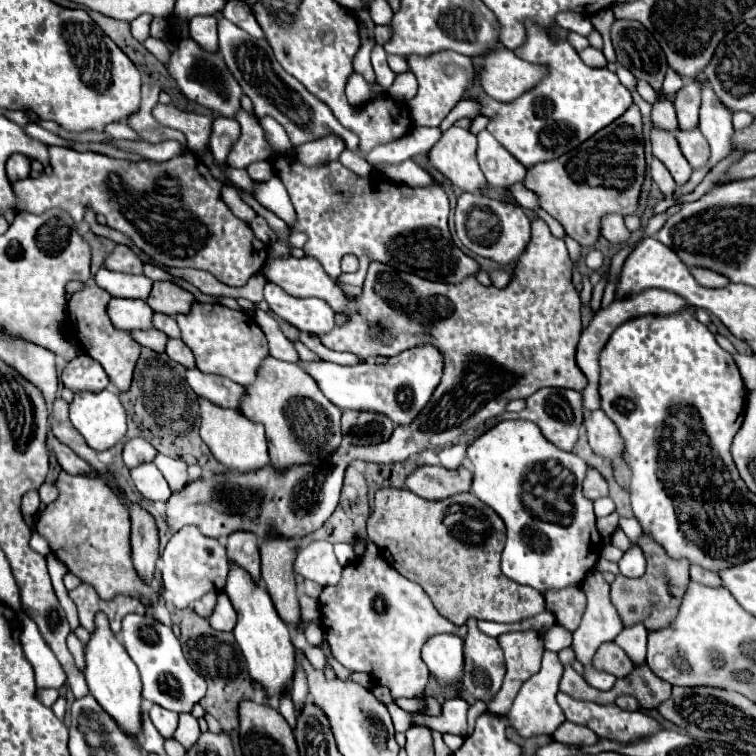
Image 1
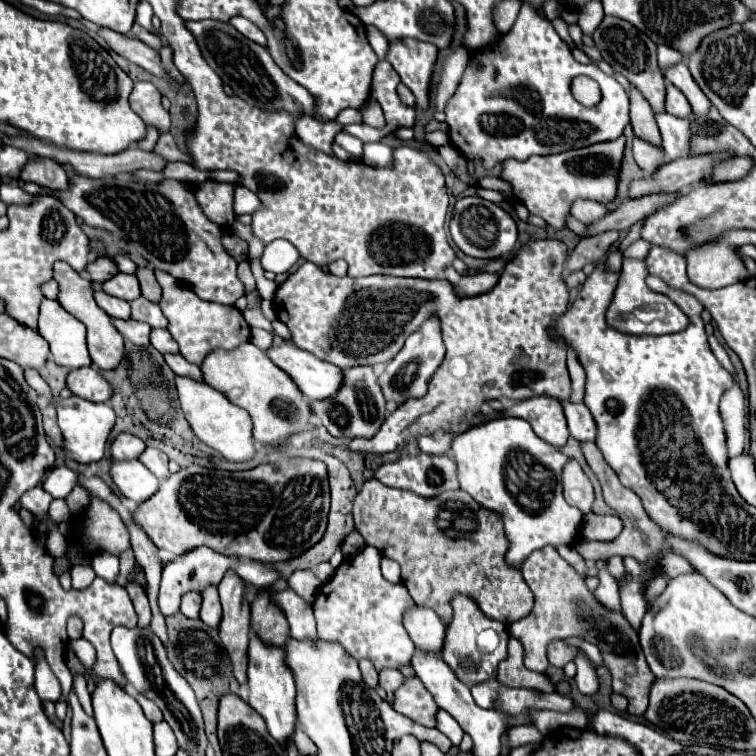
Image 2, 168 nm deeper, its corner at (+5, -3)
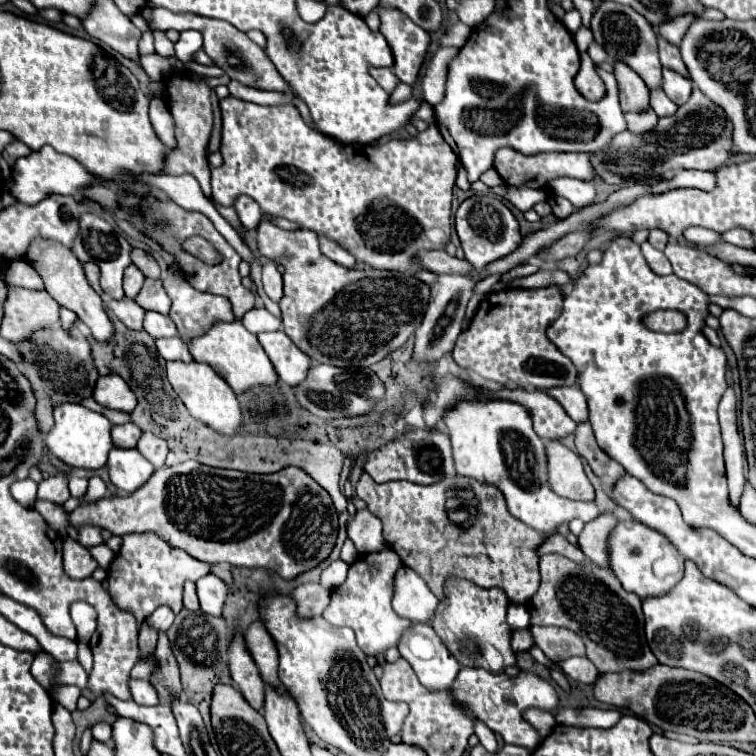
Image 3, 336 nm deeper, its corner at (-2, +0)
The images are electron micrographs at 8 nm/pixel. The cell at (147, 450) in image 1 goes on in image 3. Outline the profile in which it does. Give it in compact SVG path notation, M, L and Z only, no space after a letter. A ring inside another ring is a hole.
M132 422L112 428L112 442L116 448L134 448L140 436L142 436L142 430Z

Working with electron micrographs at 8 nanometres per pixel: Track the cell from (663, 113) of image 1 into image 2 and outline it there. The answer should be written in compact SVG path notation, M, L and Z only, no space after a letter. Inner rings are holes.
M605 15L601 25L593 33L593 41L601 57L613 67L613 71L627 77L645 95L655 113L665 111L665 79L657 65L657 45L643 31L633 27L629 21Z

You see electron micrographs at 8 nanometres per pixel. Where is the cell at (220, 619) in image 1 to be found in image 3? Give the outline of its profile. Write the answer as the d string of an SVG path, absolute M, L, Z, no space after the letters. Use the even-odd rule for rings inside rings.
M208 574L196 582L200 608L206 614L222 616L222 606L228 598L228 586L214 574Z

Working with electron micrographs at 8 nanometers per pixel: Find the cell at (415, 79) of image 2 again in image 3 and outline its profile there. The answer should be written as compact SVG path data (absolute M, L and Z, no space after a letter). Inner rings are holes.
M380 8L380 22L380 32L394 54L392 72L396 72L402 82L414 84L430 46L430 34L392 8Z

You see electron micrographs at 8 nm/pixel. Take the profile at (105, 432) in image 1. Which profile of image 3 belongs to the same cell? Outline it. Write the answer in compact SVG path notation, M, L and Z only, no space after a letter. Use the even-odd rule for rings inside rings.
M68 402L54 408L54 420L56 420L56 426L46 436L46 446L54 456L58 456L62 462L74 468L96 470L106 464L108 452L114 448L114 444L112 444L112 434L110 434L112 422L104 414L88 410L82 404Z

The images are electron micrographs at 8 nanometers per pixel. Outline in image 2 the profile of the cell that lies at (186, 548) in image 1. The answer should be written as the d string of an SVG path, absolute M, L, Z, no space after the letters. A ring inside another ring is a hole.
M199 547L197 551L189 551L189 555L175 557L163 569L161 589L159 589L159 611L163 613L163 617L175 615L179 611L181 595L185 591L201 591L201 587L207 587L207 583L219 583L223 579L225 571L237 569L237 565L239 565L239 559L217 555L215 551L209 551L209 547Z

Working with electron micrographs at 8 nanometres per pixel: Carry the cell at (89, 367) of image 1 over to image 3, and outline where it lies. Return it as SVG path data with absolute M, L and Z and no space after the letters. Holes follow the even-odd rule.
M116 374L100 376L100 380L96 380L96 388L94 388L92 398L98 404L102 404L104 408L114 408L114 410L122 410L122 412L132 412L136 406L134 392Z

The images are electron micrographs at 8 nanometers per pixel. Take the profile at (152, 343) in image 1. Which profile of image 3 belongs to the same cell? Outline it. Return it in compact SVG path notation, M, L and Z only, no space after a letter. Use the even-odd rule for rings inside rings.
M122 298L122 300L112 300L108 308L116 314L116 318L132 328L132 330L144 330L144 308L140 308L132 298Z

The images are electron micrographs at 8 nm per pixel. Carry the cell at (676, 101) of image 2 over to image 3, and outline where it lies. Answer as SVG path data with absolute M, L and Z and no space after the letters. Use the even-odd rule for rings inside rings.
M664 68L664 84L662 84L662 90L668 94L670 100L674 100L680 106L680 104L686 104L688 102L690 92L692 92L692 84L684 76L680 76L680 74Z

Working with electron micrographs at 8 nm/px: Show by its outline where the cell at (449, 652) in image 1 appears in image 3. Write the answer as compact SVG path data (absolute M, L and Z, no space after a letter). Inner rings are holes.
M400 566L394 578L394 610L416 624L432 624L438 608L438 598L430 592L424 580L408 566Z

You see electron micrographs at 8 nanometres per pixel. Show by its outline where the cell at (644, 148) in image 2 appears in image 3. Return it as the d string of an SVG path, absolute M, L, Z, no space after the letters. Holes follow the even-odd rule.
M652 110L642 112L642 114L626 114L628 130L636 132L636 134L644 134L644 132L650 132L652 128L656 128L656 120L658 120L658 116Z

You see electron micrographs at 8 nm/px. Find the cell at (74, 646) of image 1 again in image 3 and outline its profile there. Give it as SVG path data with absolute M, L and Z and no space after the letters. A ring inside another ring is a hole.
M104 720L96 722L96 726L92 728L94 738L96 738L96 740L100 740L100 742L110 742L110 738L112 738L112 734L110 734L110 732L112 732L112 730L110 730L108 722L104 722Z

